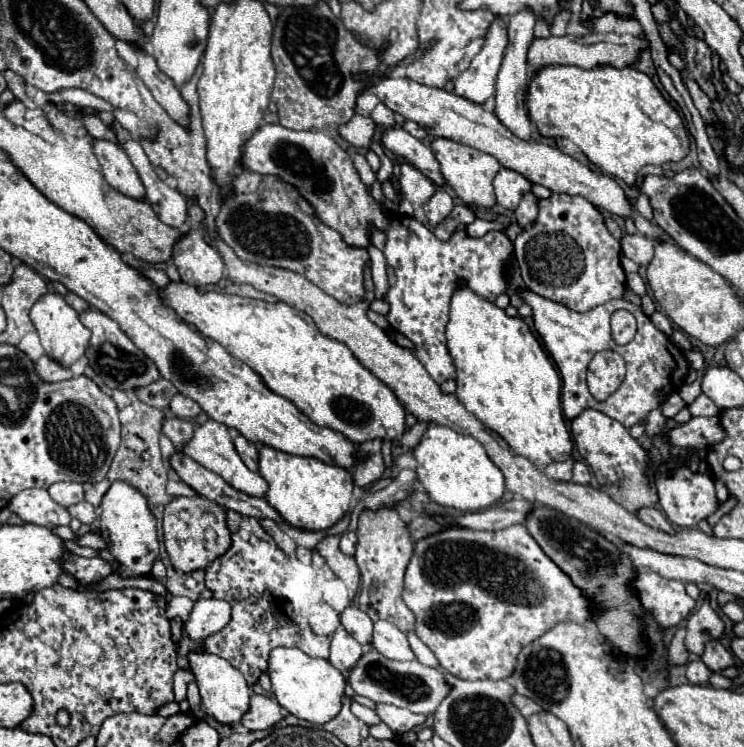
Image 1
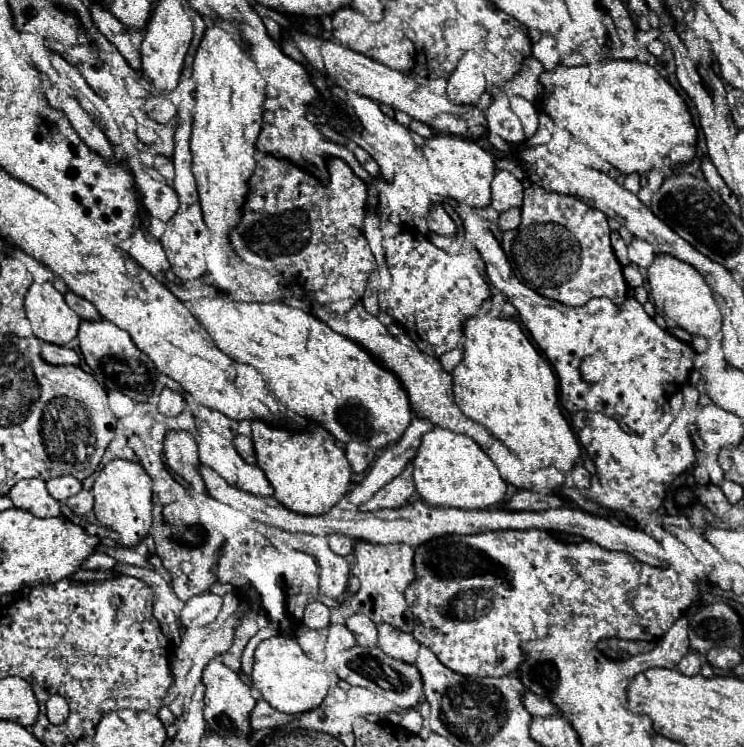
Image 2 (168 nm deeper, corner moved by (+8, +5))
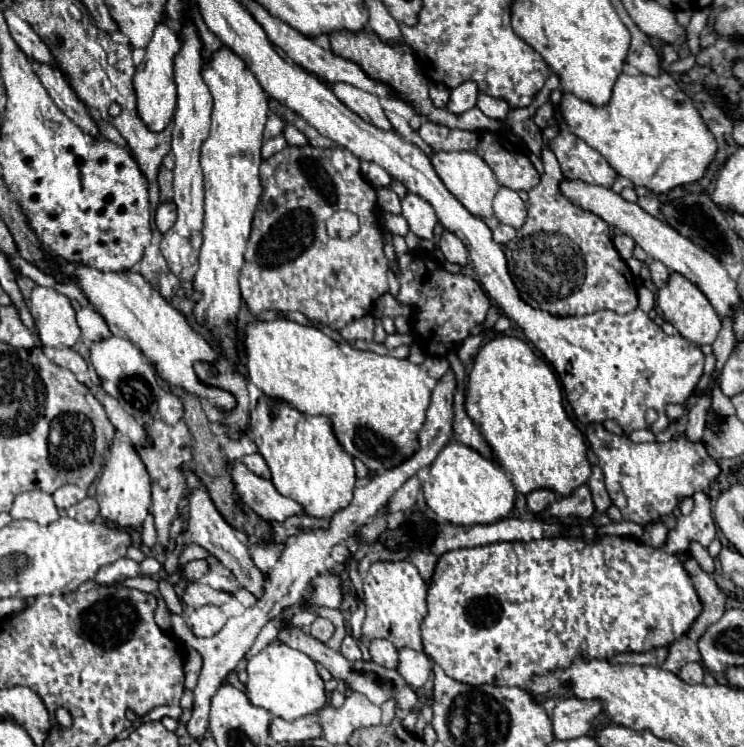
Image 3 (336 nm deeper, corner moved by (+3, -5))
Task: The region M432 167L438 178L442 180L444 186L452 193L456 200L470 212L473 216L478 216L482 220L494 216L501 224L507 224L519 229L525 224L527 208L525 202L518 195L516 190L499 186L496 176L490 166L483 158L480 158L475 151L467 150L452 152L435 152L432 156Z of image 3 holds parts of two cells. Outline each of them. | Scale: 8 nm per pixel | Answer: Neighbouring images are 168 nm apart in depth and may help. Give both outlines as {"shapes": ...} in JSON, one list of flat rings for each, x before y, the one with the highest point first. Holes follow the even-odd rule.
{"shapes":[[[461,150,452,152,434,151,431,159,432,167,438,174,438,178,442,180,448,191,470,214,478,216,482,220,489,219,494,215,493,200,501,186,498,185,494,172,483,158,475,154,475,151]],[[501,186,493,200,493,216,501,224,507,224,517,229,525,224,527,217,525,202,518,194,516,190]]]}

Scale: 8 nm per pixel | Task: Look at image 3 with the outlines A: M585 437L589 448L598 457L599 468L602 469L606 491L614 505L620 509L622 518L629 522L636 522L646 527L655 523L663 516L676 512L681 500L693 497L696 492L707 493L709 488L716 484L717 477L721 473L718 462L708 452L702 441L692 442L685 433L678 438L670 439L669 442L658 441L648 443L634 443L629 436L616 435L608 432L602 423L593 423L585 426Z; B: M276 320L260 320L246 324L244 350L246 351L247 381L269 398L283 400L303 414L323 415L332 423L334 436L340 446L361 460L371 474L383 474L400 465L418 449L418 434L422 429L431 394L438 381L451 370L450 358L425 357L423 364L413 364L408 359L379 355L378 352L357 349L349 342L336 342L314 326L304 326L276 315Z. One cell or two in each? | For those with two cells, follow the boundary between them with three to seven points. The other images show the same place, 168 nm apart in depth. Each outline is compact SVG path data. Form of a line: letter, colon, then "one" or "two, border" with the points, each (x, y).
A: one
B: one

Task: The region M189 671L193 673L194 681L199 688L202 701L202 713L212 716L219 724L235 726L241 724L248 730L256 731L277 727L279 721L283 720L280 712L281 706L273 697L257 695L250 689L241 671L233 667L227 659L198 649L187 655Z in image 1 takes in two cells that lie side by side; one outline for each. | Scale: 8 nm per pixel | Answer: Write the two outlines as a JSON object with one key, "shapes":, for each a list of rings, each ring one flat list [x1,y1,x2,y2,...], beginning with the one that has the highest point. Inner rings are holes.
{"shapes":[[[198,649,191,651,187,655,189,671,193,673,194,681,199,688,200,698,202,701,202,713,212,716,219,724,235,726,240,724,243,715,249,709,250,705,250,686,245,681,241,671,233,667,227,659]],[[251,691,249,709,240,720,240,724,251,731,273,729,277,727,279,721,283,720,280,709,281,706,273,697,264,697]]]}

